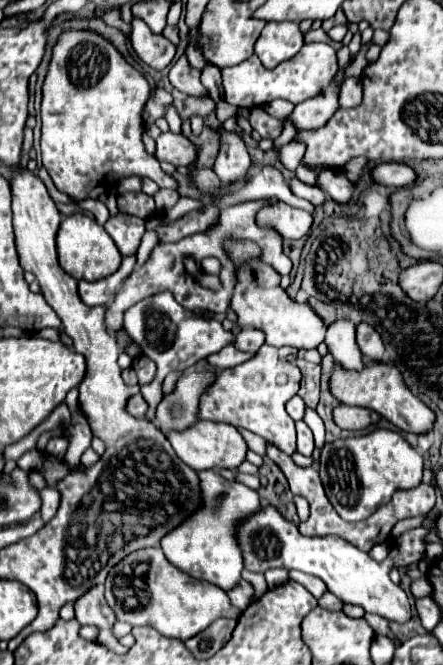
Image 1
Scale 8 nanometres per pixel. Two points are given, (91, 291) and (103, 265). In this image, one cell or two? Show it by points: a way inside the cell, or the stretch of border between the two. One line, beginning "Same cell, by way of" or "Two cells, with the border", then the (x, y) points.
Two cells, with the border (78, 281), (87, 280), (87, 282), (96, 282), (97, 280), (107, 278), (107, 276), (112, 276), (121, 267), (124, 257)

